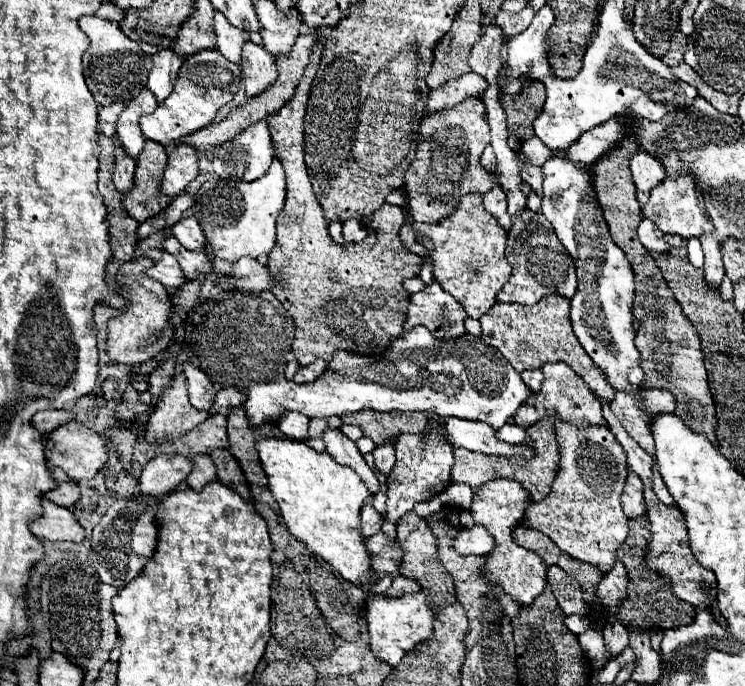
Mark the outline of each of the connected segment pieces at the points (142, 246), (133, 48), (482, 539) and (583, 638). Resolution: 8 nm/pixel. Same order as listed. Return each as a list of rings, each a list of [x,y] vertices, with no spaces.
[[[164,229],[164,231],[158,231],[158,233],[154,233],[154,235],[138,241],[134,245],[136,255],[144,255],[144,257],[150,257],[152,261],[158,261],[160,253],[162,253],[162,241],[164,241],[166,235],[168,235],[168,231]]]
[[[84,15],[80,17],[78,23],[80,29],[90,37],[90,47],[84,53],[84,77],[96,103],[98,105],[110,105],[116,101],[128,103],[146,85],[150,57],[142,49],[138,49],[138,43],[130,41],[114,21],[100,19],[96,15]]]
[[[474,525],[472,529],[462,529],[458,537],[454,539],[454,549],[464,557],[466,555],[488,555],[494,549],[494,545],[496,543],[492,535],[480,525]]]
[[[588,629],[586,633],[578,635],[578,641],[580,641],[582,649],[586,651],[586,655],[588,655],[590,659],[594,659],[598,667],[602,667],[602,665],[608,661],[608,659],[606,659],[606,649],[604,649],[604,637],[602,637],[600,631]]]

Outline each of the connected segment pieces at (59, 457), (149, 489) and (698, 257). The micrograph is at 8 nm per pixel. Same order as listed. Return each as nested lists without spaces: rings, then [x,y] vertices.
[[[68,421],[66,425],[54,429],[46,439],[48,439],[46,441],[46,457],[48,457],[48,461],[52,465],[60,467],[74,481],[92,479],[102,469],[102,465],[106,463],[108,455],[106,455],[104,439],[94,429],[88,429],[78,421]]]
[[[156,455],[148,461],[148,465],[142,469],[138,479],[138,493],[154,495],[162,499],[166,493],[176,489],[192,471],[190,457],[182,455]]]
[[[698,237],[688,239],[686,249],[688,249],[688,259],[690,259],[690,263],[700,269],[700,267],[704,265],[704,255],[702,255],[702,247],[700,247],[700,239],[698,239]]]

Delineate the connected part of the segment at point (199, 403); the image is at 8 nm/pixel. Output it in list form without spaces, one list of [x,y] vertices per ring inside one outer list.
[[[190,361],[182,363],[182,373],[186,373],[186,387],[188,387],[188,393],[190,393],[190,403],[196,407],[196,409],[204,409],[208,411],[214,403],[214,395],[216,395],[216,389],[214,385],[210,383],[210,379],[200,371],[196,369]]]

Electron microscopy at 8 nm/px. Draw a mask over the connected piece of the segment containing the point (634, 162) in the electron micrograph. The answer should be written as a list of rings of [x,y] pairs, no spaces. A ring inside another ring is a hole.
[[[636,149],[634,159],[630,159],[632,177],[638,191],[648,193],[654,189],[662,179],[666,179],[666,171],[662,169],[662,163],[656,161],[656,157],[650,157],[650,153]]]

